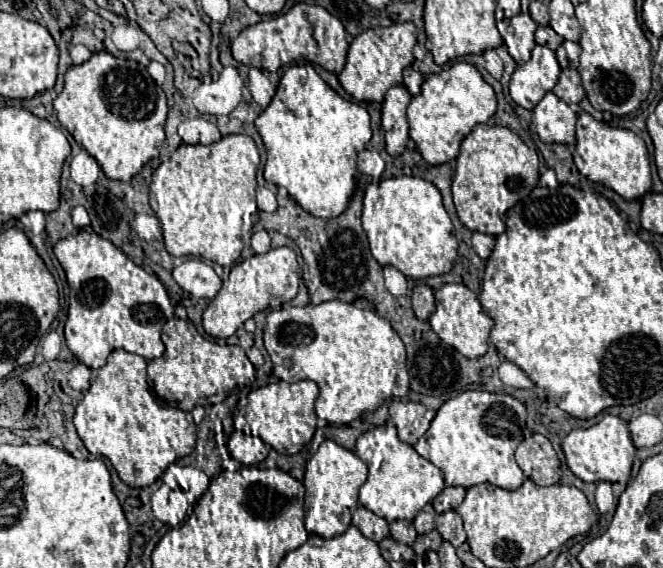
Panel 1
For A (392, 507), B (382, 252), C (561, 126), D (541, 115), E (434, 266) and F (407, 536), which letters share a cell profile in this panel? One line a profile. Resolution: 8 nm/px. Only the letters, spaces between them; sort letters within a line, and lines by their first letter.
A
B E
C D
F

